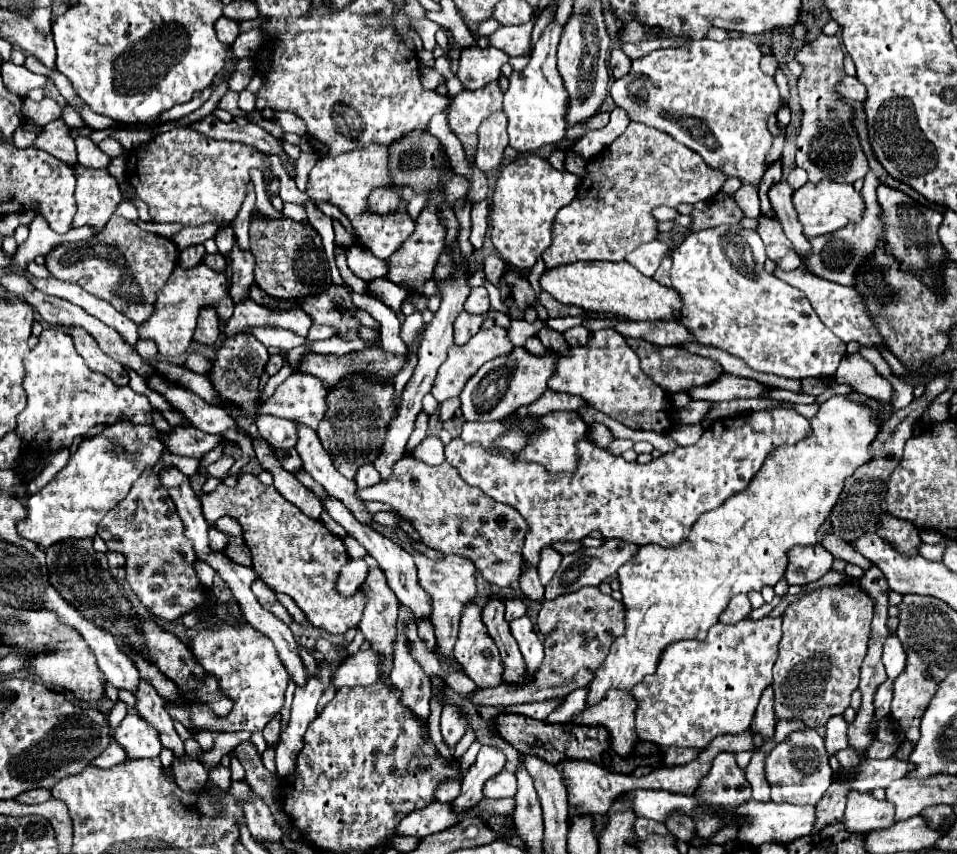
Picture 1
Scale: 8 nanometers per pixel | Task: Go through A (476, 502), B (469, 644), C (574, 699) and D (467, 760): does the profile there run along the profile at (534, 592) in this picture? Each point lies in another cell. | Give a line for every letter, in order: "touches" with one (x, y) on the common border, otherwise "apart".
A: touches (519, 570)
B: apart
C: apart
D: apart

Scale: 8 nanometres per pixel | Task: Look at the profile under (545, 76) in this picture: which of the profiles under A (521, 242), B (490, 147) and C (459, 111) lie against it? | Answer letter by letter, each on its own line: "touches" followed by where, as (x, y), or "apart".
A: touches (526, 153)
B: touches (507, 125)
C: touches (501, 100)

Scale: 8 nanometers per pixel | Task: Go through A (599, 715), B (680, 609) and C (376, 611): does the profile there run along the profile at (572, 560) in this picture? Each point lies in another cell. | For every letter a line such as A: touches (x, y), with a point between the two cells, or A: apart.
A: apart
B: touches (627, 560)
C: apart

